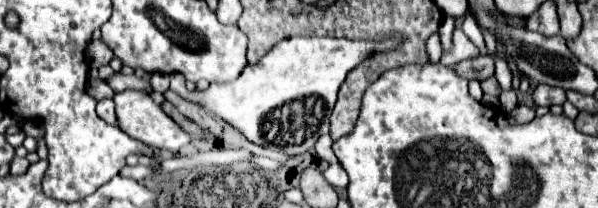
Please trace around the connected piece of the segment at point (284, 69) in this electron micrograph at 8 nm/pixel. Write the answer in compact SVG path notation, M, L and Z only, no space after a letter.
M392 34L390 38L388 36L382 36L380 40L346 40L346 38L286 38L282 42L278 42L258 64L254 66L246 66L244 72L240 74L240 78L236 78L234 82L220 82L220 84L210 84L208 90L204 92L188 92L186 87L186 79L182 74L170 74L170 90L178 92L182 98L188 98L190 102L196 102L200 106L204 106L210 114L218 116L220 120L226 120L228 124L236 126L250 142L256 142L256 144L264 144L264 132L262 132L262 126L264 126L264 116L268 112L272 112L274 108L280 108L284 106L286 102L292 102L292 100L304 100L304 98L322 98L324 100L324 106L330 110L334 108L336 104L336 94L338 94L338 88L342 86L346 74L350 70L354 70L358 64L366 62L366 58L372 58L374 54L382 54L382 52L390 52L390 50L396 50L400 44L404 42L404 38L400 34Z

